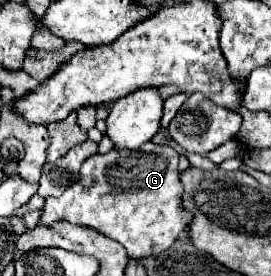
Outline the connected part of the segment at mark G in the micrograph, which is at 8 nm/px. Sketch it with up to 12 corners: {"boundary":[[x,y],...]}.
{"boundary":[[147,142],[83,162],[47,198],[129,258],[165,252],[193,218],[179,154]]}

